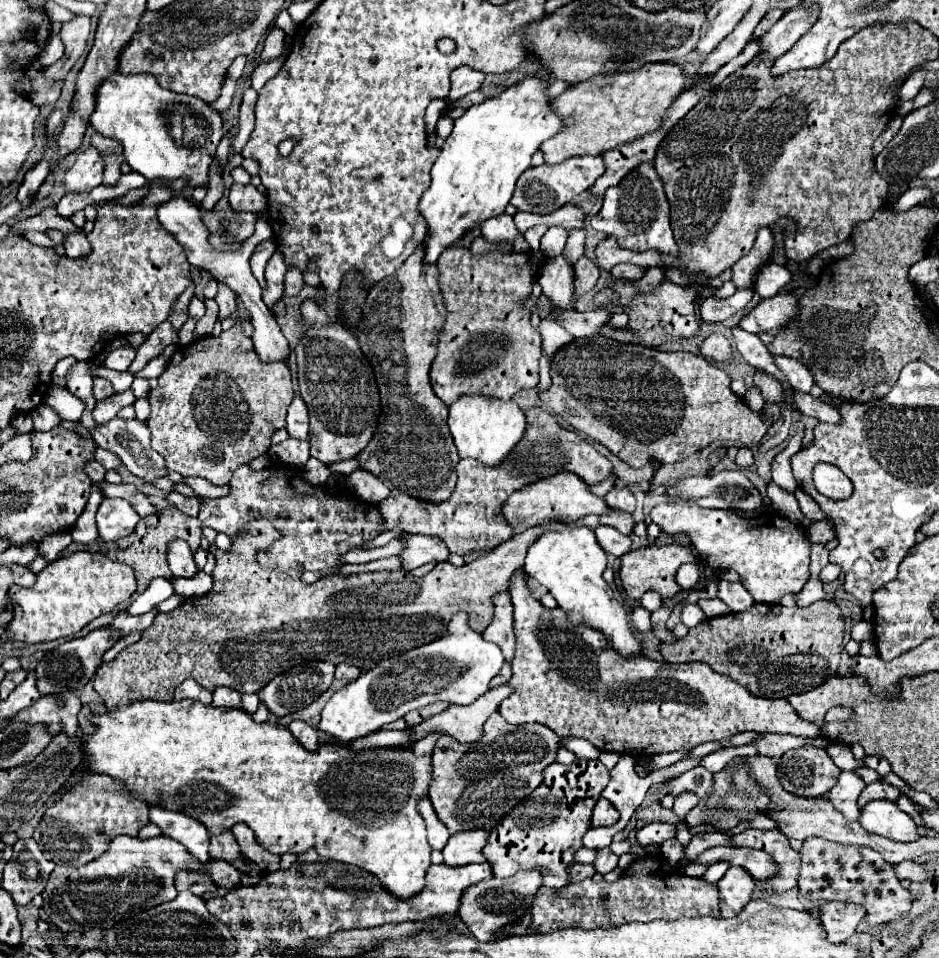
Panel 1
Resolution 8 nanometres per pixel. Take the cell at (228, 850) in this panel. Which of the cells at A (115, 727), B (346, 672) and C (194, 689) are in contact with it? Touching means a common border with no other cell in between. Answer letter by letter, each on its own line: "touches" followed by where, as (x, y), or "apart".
A: touches (220, 834)
B: apart
C: apart

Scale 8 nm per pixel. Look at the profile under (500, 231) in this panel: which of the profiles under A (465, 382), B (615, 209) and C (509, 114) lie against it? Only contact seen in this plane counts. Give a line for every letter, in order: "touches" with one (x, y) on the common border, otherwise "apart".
A: touches (521, 252)
B: apart
C: touches (491, 218)

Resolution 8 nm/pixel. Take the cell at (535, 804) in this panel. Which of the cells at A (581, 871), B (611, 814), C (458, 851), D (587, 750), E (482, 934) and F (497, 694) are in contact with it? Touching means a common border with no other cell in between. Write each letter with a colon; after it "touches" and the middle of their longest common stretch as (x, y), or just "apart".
A: touches (568, 872)
B: touches (592, 810)
C: touches (485, 846)
D: touches (587, 758)
E: touches (522, 871)
F: apart

